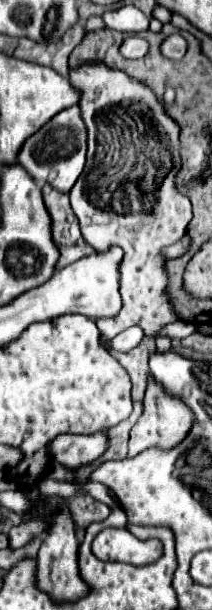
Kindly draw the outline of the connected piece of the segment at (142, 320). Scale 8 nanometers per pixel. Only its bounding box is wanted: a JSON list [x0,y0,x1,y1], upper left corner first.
[70,63,192,339]

